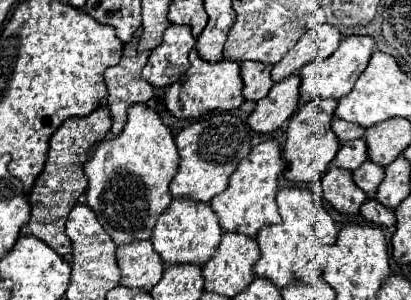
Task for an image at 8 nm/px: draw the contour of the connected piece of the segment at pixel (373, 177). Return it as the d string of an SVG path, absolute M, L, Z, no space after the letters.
M371 160L363 162L357 170L353 170L353 182L367 194L371 194L379 188L379 184L383 182L383 176L385 176L385 170L381 166L373 164Z

